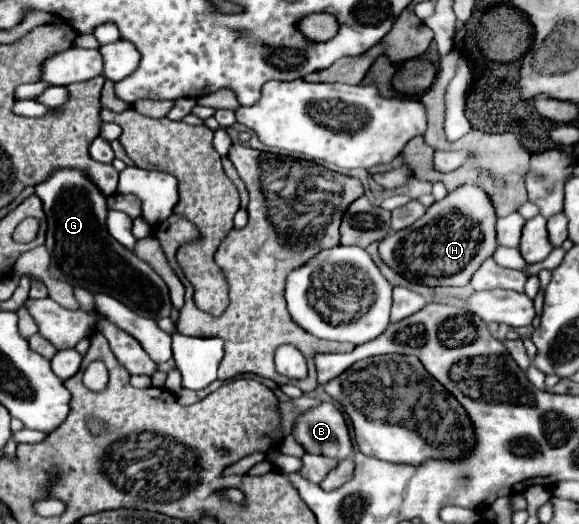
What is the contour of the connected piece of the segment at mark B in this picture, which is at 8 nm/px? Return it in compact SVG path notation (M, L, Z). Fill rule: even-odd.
M321 403L301 415L293 427L293 435L309 453L337 459L347 459L353 455L347 423L333 403Z

